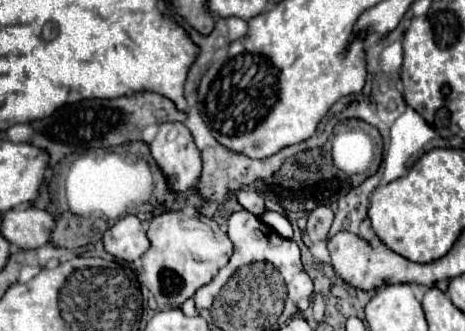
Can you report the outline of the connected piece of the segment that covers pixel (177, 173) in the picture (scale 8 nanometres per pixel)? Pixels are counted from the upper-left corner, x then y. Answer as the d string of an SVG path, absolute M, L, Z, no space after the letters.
M164 122L150 152L176 192L192 188L202 172L202 156L192 132L182 122Z

